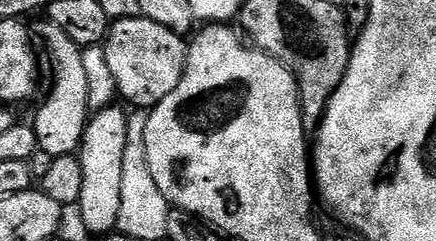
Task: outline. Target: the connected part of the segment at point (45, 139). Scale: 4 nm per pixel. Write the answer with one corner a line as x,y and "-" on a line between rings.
42,19
32,25
32,33
40,42
45,64
46,61
50,64
50,94
47,95
46,102
39,107
38,114
32,118
32,124
37,133
38,147
54,158
73,157
81,150
84,131
92,116
87,74
81,59
83,46
75,43
68,35
68,31
56,27
56,23
48,19

